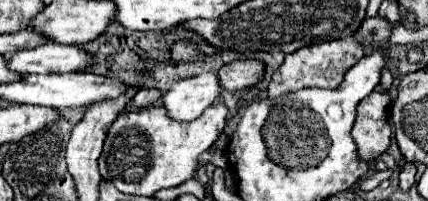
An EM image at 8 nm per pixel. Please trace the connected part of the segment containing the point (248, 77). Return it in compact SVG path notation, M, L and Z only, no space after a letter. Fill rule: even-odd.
M237 60L237 62L229 62L229 64L221 66L217 76L219 76L223 90L235 92L235 90L255 86L263 78L263 72L265 72L265 68L257 60L245 60L245 62Z

